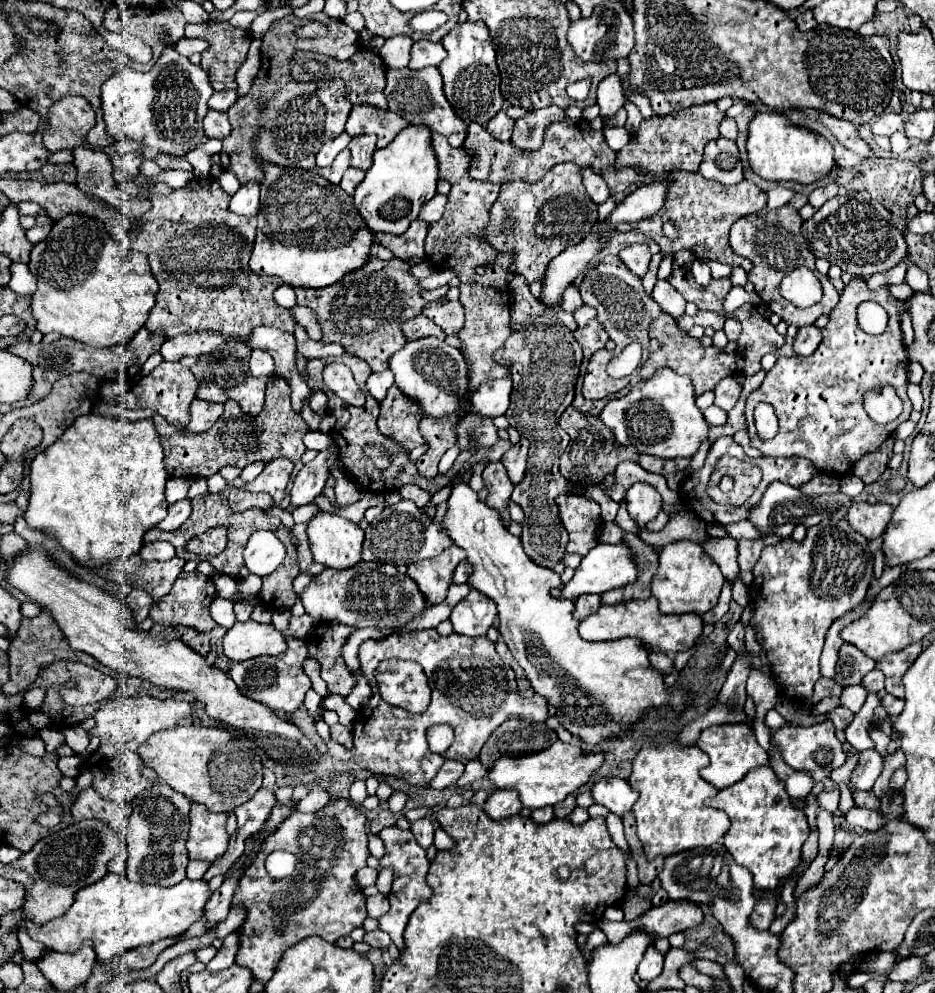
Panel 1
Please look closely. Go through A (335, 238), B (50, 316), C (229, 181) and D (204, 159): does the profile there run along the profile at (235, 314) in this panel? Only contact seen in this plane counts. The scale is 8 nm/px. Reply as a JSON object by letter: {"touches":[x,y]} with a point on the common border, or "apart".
{"A":{"touches":[251,253]},"B":{"touches":[150,269]},"C":{"touches":[221,188]},"D":{"touches":[201,178]}}

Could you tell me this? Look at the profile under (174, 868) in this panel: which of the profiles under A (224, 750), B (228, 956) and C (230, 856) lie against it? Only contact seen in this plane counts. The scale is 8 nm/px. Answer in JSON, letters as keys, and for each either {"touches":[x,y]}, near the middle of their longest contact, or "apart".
{"A":{"touches":[177,791]},"B":"apart","C":"apart"}

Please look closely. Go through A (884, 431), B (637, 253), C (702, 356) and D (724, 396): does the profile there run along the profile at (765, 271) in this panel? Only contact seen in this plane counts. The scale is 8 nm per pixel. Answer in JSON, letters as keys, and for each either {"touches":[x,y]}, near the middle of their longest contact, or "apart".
{"A":{"touches":[836,304]},"B":"apart","C":"apart","D":"apart"}

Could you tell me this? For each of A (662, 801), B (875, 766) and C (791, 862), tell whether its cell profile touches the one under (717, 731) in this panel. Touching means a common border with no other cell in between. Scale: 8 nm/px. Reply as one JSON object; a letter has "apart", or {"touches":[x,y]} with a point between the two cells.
{"A":{"touches":[706,766]},"B":"apart","C":{"touches":[743,777]}}

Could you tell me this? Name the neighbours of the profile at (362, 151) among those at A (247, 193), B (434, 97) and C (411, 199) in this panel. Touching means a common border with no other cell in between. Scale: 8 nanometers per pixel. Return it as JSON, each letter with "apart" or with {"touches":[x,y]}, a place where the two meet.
{"A":"apart","B":"apart","C":{"touches":[372,160]}}

